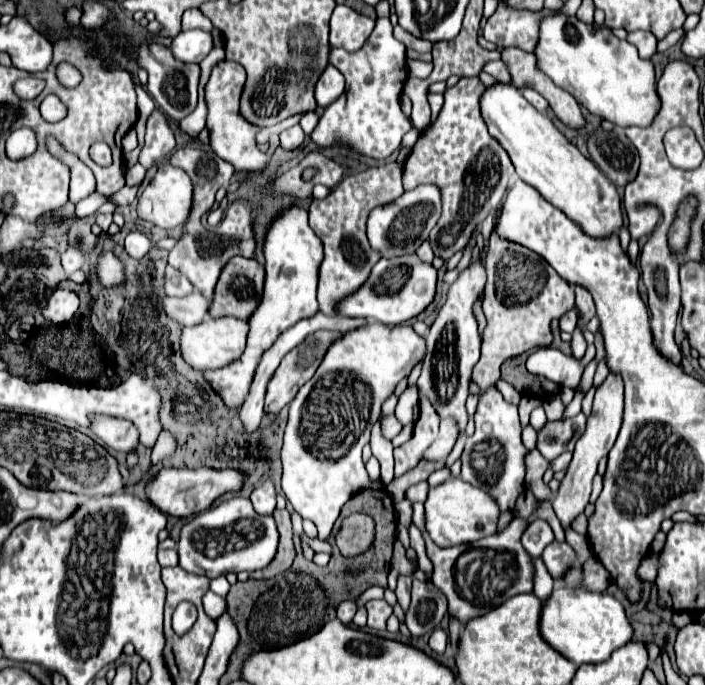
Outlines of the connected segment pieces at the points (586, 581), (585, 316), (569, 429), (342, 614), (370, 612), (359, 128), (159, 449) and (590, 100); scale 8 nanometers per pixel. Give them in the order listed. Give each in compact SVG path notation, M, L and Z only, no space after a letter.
M591 557L585 565L583 565L583 587L589 591L599 591L603 593L609 587L611 579L609 579L609 571L601 567L601 563Z
M577 285L575 287L575 295L577 295L577 301L575 301L575 309L579 313L579 321L577 321L577 327L583 331L585 325L589 323L589 319L595 317L595 303L591 299L591 295L585 291L585 287Z
M579 413L573 419L567 421L549 421L545 427L539 431L539 441L537 449L547 461L553 461L557 455L563 451L573 451L575 441L583 435L585 431L585 415Z
M343 601L343 603L337 607L337 617L339 617L339 621L343 621L345 625L351 625L355 611L357 611L357 605L355 605L355 603Z
M385 599L367 601L365 609L367 609L367 627L375 629L375 631L385 631L387 629L387 619L393 613L393 609L387 605L387 601Z
M387 17L375 21L375 29L357 53L331 49L329 63L345 77L345 93L331 103L311 133L317 147L347 147L371 159L387 159L399 149L403 135L411 129L409 119L401 111L399 95L407 81L405 45L393 37L393 25Z
M161 433L159 439L157 439L157 443L155 443L155 447L153 447L151 463L153 463L153 465L159 465L161 461L169 459L173 451L175 451L175 441L173 441L173 437L171 437L169 433Z
M563 13L547 15L541 19L539 41L533 53L539 71L573 95L589 113L617 127L647 127L659 111L653 63L641 59L629 41L617 39L607 27L587 25Z

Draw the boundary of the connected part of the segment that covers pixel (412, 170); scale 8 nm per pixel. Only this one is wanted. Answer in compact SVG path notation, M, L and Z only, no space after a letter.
M477 77L459 79L457 85L447 89L437 119L417 139L403 165L405 191L423 183L433 183L441 191L443 211L427 241L431 243L435 257L441 257L443 261L461 251L473 229L501 205L509 179L515 173L505 149L489 135L481 117L479 97L483 91L485 85Z

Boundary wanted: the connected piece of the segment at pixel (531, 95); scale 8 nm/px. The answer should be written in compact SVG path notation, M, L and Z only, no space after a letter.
M523 87L521 89L523 91L523 97L531 103L531 105L535 105L537 107L537 111L543 111L543 109L547 109L547 101L535 91L535 89L529 89L529 87Z

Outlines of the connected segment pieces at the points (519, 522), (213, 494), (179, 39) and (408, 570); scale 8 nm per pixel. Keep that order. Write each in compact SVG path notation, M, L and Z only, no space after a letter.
M413 503L413 523L423 531L423 537L425 537L425 543L427 543L427 555L433 561L433 577L431 577L431 581L435 583L435 587L439 587L445 593L445 597L449 601L449 615L457 617L461 623L467 623L469 619L479 617L479 615L495 609L497 605L501 605L497 601L505 601L507 597L513 597L513 595L519 595L519 593L531 593L533 591L533 557L527 555L527 551L521 545L521 535L523 535L525 527L527 527L525 519L515 517L497 535L489 535L489 537L483 537L483 539L479 539L475 543L463 543L463 545L455 545L455 547L449 547L449 549L437 547L427 537L425 519L423 519L423 503Z
M161 467L153 479L145 485L147 499L163 513L173 517L193 517L205 509L211 507L211 503L227 493L227 491L239 491L243 485L243 475L239 471L231 469L175 469L175 467Z
M201 29L183 31L169 45L171 53L175 53L175 59L183 63L201 63L211 51L211 47L213 47L213 37Z
M395 541L395 551L393 551L393 559L391 559L391 571L389 571L389 587L395 589L395 581L401 575L411 575L415 569L415 565L407 559L405 549L401 545L401 541Z

